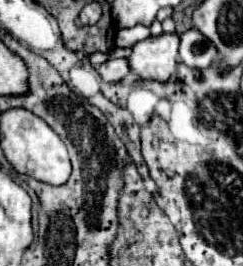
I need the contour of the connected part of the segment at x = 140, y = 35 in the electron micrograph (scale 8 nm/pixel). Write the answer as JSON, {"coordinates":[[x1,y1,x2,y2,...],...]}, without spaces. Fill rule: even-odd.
{"coordinates":[[135,25,135,27,129,27,129,29,119,29,115,45,117,47,133,47,137,41,147,39,149,35,151,35,151,31,149,31,147,25]]}

